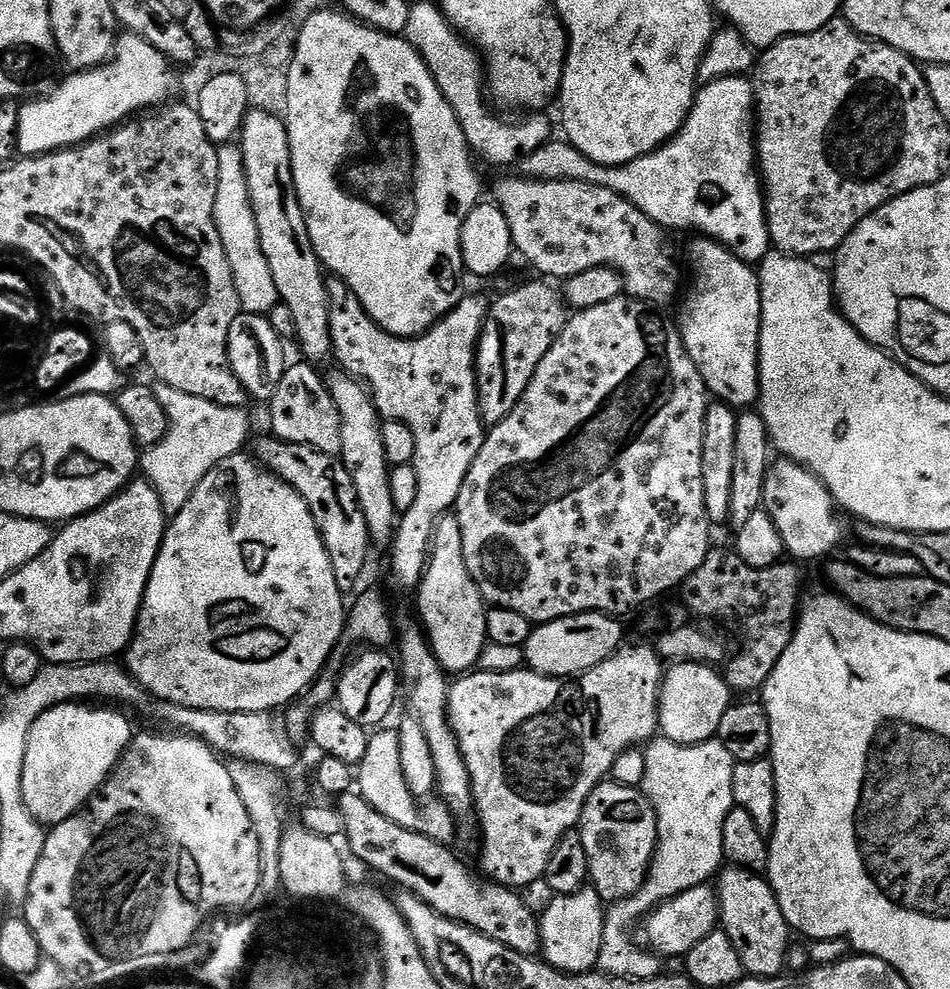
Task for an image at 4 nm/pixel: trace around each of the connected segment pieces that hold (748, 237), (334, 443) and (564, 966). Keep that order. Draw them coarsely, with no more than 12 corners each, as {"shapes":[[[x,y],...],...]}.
{"shapes":[[[754,84],[703,85],[680,131],[628,164],[567,139],[529,180],[614,190],[661,228],[770,251]],[[289,363],[271,435],[339,457],[338,406],[311,363]],[[591,886],[538,916],[543,959],[560,972],[600,962],[606,902]]]}

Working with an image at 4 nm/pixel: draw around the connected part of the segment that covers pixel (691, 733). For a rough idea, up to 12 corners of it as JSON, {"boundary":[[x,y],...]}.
{"boundary":[[677,661],[659,694],[659,733],[713,739],[734,702],[709,664]]}

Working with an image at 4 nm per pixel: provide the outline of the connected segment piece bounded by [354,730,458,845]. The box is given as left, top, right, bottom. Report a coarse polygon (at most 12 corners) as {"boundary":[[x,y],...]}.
{"boundary":[[396,732],[369,735],[358,794],[406,830],[451,845],[457,817],[422,806],[402,778]]}

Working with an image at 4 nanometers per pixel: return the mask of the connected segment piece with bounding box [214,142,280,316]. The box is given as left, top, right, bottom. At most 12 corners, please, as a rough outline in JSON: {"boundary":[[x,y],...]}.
{"boundary":[[239,143],[219,145],[214,218],[243,311],[280,303]]}

